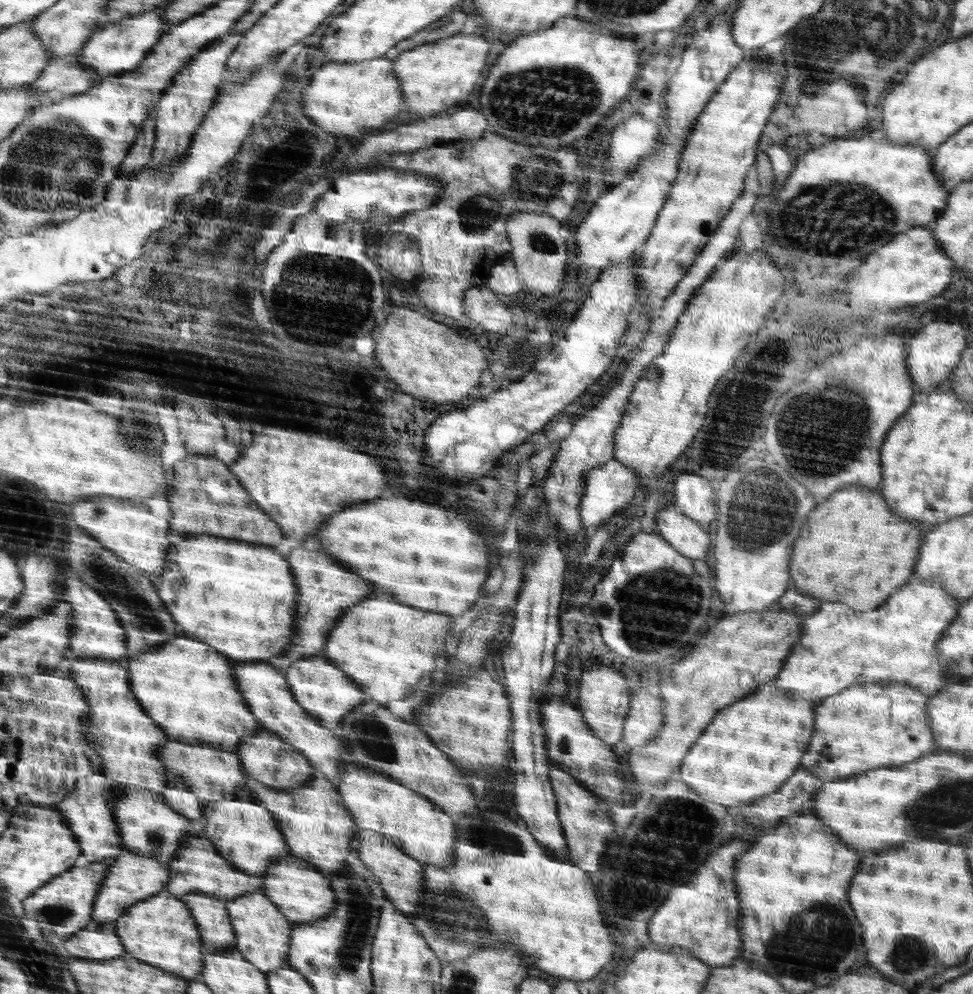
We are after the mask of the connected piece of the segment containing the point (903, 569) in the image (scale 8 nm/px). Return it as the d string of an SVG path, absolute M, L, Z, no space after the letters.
M846 486L841 491L835 492L833 496L827 498L824 502L818 503L814 510L810 513L810 520L806 520L806 528L802 528L802 536L798 538L798 544L794 544L794 552L792 552L789 560L789 572L794 572L794 582L792 587L800 590L806 596L818 598L818 600L826 600L826 602L842 602L848 608L857 610L858 612L868 612L874 608L884 604L896 591L900 590L900 586L905 586L908 578L913 578L913 568L920 558L920 544L923 541L920 535L920 524L914 520L906 520L897 513L892 514L893 509L889 507L885 501L885 497L881 495L879 488L869 490L863 486Z

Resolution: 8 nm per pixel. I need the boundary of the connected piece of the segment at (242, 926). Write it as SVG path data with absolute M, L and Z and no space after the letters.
M262 891L251 892L228 903L237 932L237 947L244 953L246 960L265 974L286 966L292 939L292 922L285 917L285 913Z

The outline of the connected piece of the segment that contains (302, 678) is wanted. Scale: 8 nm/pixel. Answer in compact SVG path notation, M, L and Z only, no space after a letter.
M324 656L300 659L297 663L292 663L284 672L284 675L293 691L293 695L296 697L297 703L314 717L318 724L322 724L326 729L332 731L336 731L341 720L366 699L360 685L352 677L346 676L342 669Z

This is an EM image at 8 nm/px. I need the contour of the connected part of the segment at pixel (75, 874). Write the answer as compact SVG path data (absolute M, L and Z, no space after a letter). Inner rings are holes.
M105 860L104 864L89 864L85 867L74 866L68 872L51 880L45 887L40 888L34 898L24 902L26 914L34 914L40 922L40 928L44 936L50 940L48 934L58 934L62 938L70 938L74 934L84 931L94 925L94 909L99 892L102 890L106 877L109 875L111 860ZM46 926L48 934L46 934Z

